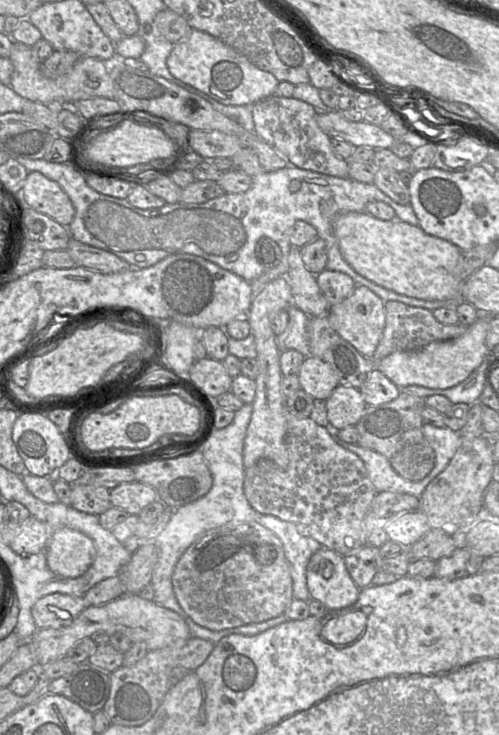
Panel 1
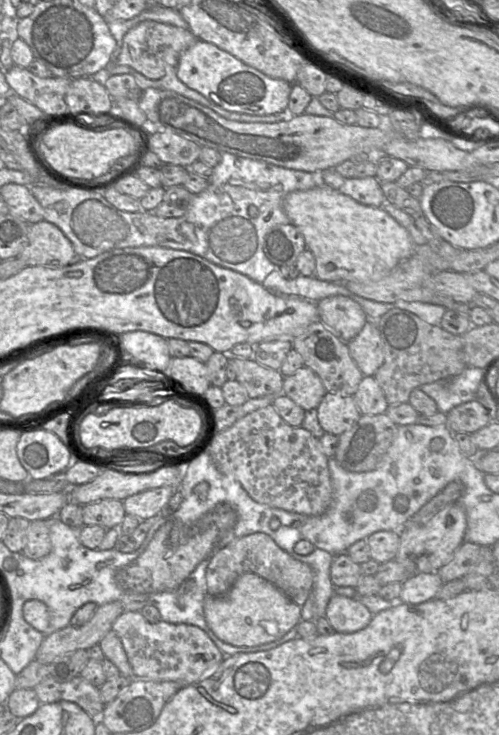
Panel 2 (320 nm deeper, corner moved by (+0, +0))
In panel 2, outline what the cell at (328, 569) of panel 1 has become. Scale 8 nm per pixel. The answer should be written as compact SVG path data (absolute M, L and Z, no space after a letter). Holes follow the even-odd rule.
M334 593L327 605L325 617L335 632L353 633L365 628L373 614L357 597L351 598Z

